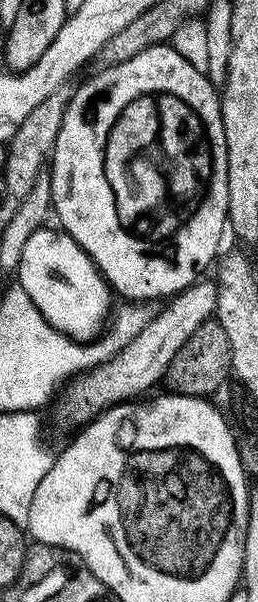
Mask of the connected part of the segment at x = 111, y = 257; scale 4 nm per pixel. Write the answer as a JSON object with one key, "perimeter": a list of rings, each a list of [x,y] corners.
{"perimeter":[[[166,44],[163,46],[152,46],[147,48],[143,52],[139,52],[139,56],[131,56],[131,60],[123,60],[121,64],[115,64],[114,66],[105,66],[101,68],[98,74],[93,74],[85,83],[80,87],[79,85],[73,91],[73,98],[69,101],[69,107],[67,112],[63,116],[61,121],[61,131],[59,136],[55,140],[55,148],[53,149],[53,156],[51,159],[51,177],[53,179],[53,208],[52,213],[57,214],[60,229],[64,230],[65,233],[73,237],[75,241],[83,248],[83,252],[87,252],[87,256],[97,266],[105,281],[109,283],[112,293],[115,295],[122,294],[125,298],[130,298],[133,304],[145,304],[141,302],[153,302],[156,298],[160,300],[168,300],[173,295],[178,294],[181,290],[185,290],[189,286],[193,285],[194,277],[189,276],[187,272],[199,272],[198,274],[204,273],[205,269],[214,265],[215,259],[218,257],[217,254],[217,230],[225,230],[227,226],[227,219],[229,213],[227,212],[227,140],[223,136],[223,120],[221,119],[221,100],[218,91],[213,90],[211,83],[205,79],[206,75],[200,70],[191,68],[191,64],[187,64],[187,60],[183,60],[183,56],[179,56],[179,52],[175,52],[172,45]]]}

